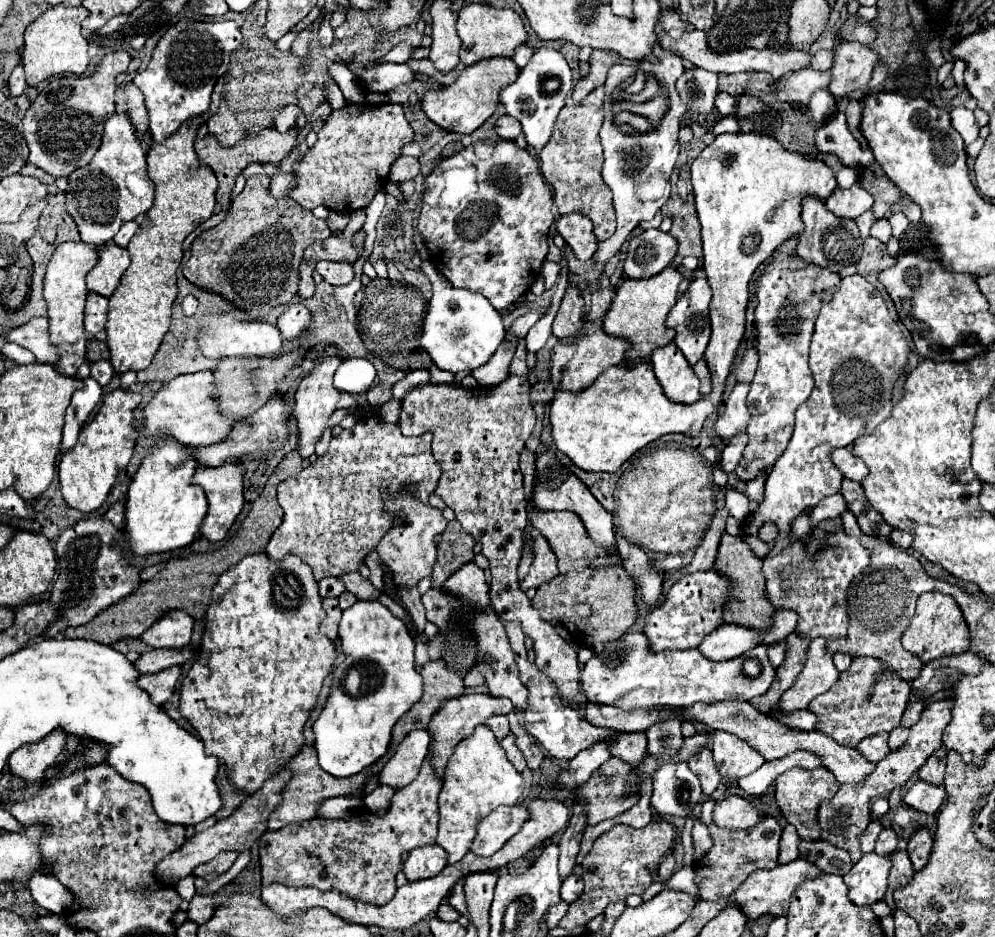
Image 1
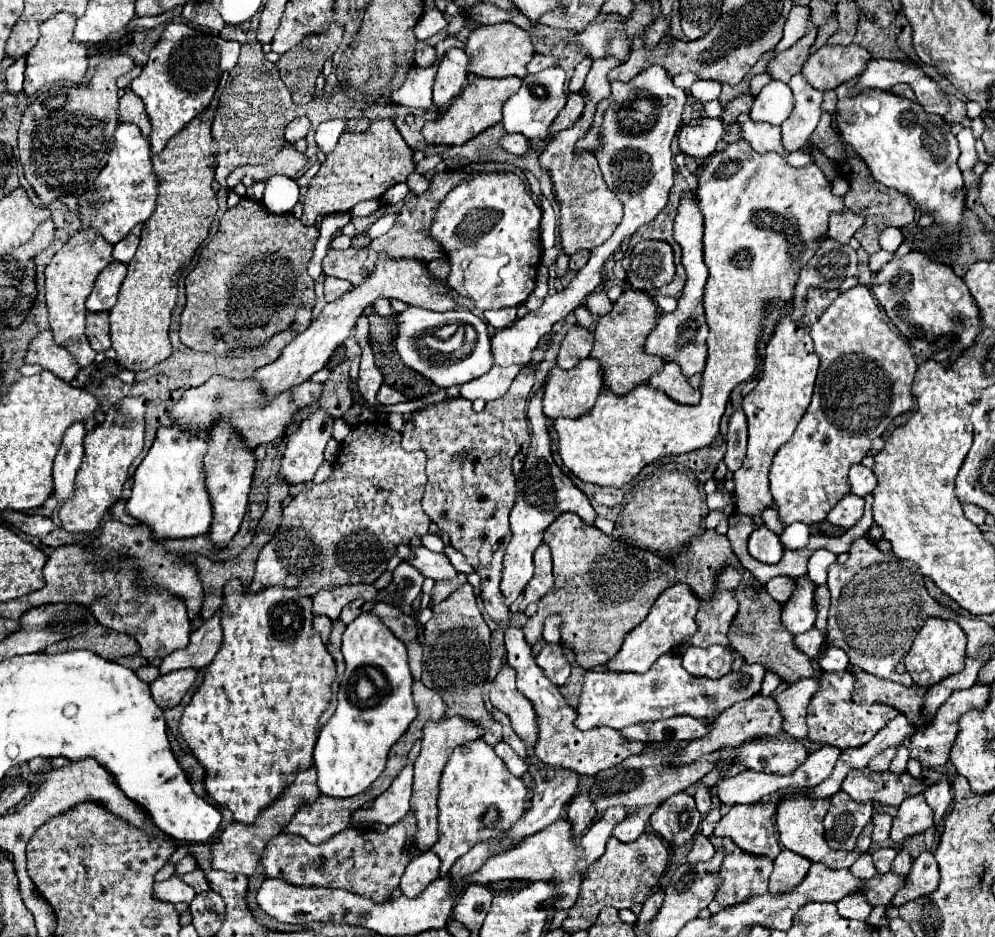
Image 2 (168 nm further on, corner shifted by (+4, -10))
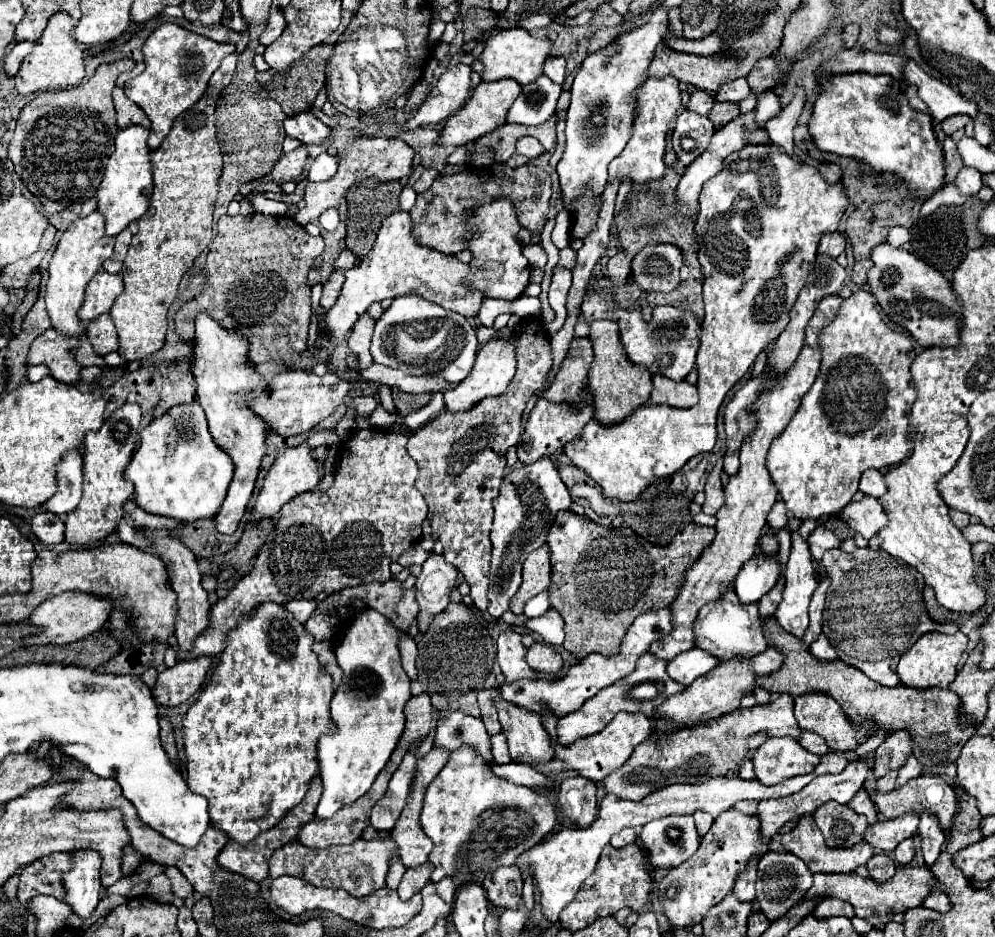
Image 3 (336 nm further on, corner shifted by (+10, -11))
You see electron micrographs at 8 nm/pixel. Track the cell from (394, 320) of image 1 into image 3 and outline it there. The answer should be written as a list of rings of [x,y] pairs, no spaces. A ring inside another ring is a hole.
[[[393,389],[393,401],[395,401],[395,407],[397,407],[399,415],[409,415],[409,413],[425,407],[431,401],[431,395],[429,393],[411,395],[411,393],[403,393],[399,389]]]

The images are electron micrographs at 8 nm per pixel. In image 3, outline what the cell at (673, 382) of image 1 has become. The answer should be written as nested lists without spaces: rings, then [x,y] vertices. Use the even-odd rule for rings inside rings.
[[[653,377],[653,393],[649,399],[653,405],[671,405],[677,409],[689,409],[697,405],[697,387],[687,381],[671,381],[669,377]]]

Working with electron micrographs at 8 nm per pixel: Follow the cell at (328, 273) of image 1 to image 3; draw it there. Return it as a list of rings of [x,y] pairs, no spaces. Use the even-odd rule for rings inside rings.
[[[333,271],[329,281],[323,285],[323,297],[321,297],[321,307],[323,309],[329,309],[333,307],[333,303],[337,301],[339,293],[341,293],[341,287],[343,287],[343,281],[345,281],[345,275],[341,271]]]

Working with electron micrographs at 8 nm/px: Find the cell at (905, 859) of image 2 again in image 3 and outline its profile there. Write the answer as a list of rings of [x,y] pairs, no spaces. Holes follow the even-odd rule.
[[[905,839],[901,845],[897,845],[895,849],[895,861],[899,865],[909,865],[911,859],[915,855],[915,847],[913,847],[913,839]]]

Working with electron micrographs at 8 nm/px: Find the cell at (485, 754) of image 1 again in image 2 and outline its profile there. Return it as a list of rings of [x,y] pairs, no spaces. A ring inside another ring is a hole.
[[[481,738],[459,746],[455,750],[455,754],[449,758],[449,762],[443,770],[443,776],[441,776],[441,792],[439,792],[439,802],[437,802],[437,806],[439,806],[439,840],[429,848],[431,852],[435,852],[441,858],[441,876],[445,876],[449,872],[449,868],[463,854],[467,854],[477,842],[497,840],[501,836],[501,832],[509,830],[523,814],[525,802],[527,802],[527,788],[525,788],[523,780],[513,776],[505,768],[503,760],[493,752],[491,746],[487,746]]]

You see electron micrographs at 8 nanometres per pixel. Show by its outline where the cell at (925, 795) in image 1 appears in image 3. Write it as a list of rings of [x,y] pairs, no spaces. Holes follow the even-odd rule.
[[[901,815],[895,819],[877,821],[875,825],[869,825],[865,829],[865,841],[875,849],[891,853],[903,839],[913,837],[917,833],[917,827],[919,827],[917,815]]]

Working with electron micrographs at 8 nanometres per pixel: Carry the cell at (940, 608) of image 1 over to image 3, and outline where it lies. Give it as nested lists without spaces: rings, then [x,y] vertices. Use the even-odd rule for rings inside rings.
[[[957,631],[955,635],[925,633],[907,653],[901,655],[897,665],[897,675],[903,685],[915,687],[915,689],[931,689],[931,687],[947,689],[957,675],[957,665],[965,649],[967,649],[967,635],[963,635],[961,631]]]

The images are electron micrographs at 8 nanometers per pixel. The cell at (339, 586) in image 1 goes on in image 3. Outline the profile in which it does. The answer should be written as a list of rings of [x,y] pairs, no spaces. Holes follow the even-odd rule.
[[[289,601],[285,605],[285,609],[289,609],[289,613],[293,613],[293,617],[299,621],[299,623],[305,623],[311,613],[315,611],[317,603],[315,601]]]

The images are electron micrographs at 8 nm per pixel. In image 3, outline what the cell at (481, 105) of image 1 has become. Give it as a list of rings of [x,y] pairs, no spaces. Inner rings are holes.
[[[499,79],[493,83],[481,81],[473,89],[467,105],[461,107],[453,117],[447,119],[447,123],[441,131],[441,137],[439,137],[439,145],[453,145],[453,147],[467,145],[479,137],[483,137],[485,133],[491,133],[493,129],[505,125],[505,115],[507,115],[509,107],[515,103],[515,99],[519,97],[519,93],[521,93],[521,85],[513,79]]]

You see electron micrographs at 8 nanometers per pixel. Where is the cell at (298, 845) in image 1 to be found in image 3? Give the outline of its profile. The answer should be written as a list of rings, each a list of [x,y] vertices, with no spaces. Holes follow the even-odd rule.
[[[357,839],[351,845],[333,845],[327,849],[309,849],[301,843],[287,843],[273,853],[269,867],[273,879],[281,875],[293,875],[309,881],[315,887],[345,889],[353,897],[365,897],[371,895],[371,891],[385,887],[389,859],[393,855],[397,855],[397,845],[393,843],[393,839]]]

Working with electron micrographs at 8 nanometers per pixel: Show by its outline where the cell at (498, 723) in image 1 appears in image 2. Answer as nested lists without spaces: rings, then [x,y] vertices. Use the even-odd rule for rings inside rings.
[[[465,584],[455,594],[451,594],[445,602],[439,602],[433,608],[433,618],[425,624],[423,630],[425,644],[423,644],[423,678],[421,682],[441,694],[447,702],[445,716],[463,716],[486,728],[485,742],[495,746],[502,740],[502,726],[495,722],[487,710],[483,708],[483,684],[487,678],[487,664],[489,664],[489,628],[483,620],[483,614],[477,608],[477,598],[473,594],[473,586]]]

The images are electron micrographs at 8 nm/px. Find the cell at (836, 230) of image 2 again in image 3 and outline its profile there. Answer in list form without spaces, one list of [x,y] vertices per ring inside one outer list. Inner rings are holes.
[[[829,233],[821,239],[819,253],[829,257],[839,257],[845,251],[845,245],[847,245],[847,239],[841,233]]]

